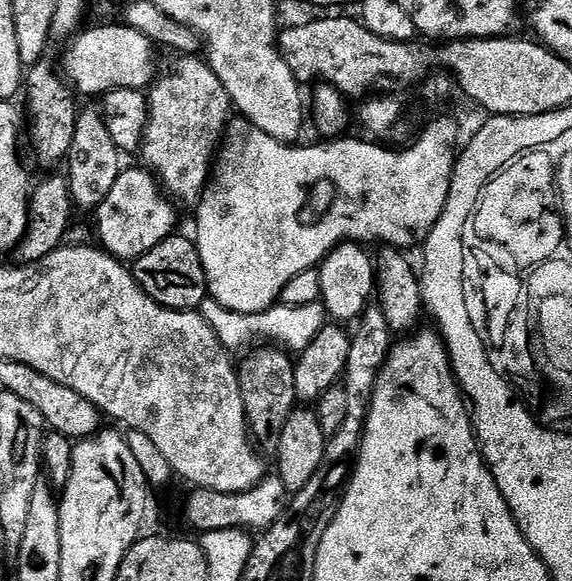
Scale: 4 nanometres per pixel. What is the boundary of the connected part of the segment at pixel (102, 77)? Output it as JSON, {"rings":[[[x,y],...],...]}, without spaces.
{"rings":[[[110,23],[107,27],[87,26],[65,44],[67,47],[62,55],[60,71],[79,96],[101,97],[115,87],[142,91],[154,82],[155,44],[148,37],[144,37],[144,33],[118,23]]]}

